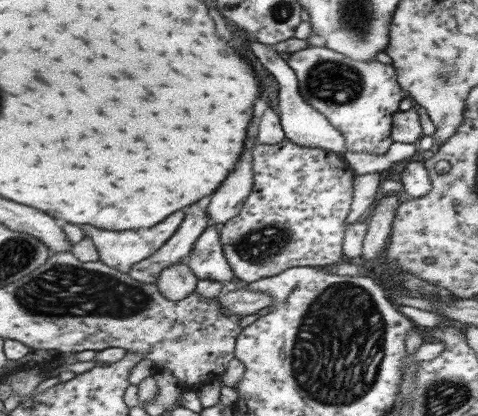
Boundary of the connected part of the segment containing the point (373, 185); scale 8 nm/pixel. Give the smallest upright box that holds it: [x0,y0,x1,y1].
[345,172,382,225]

